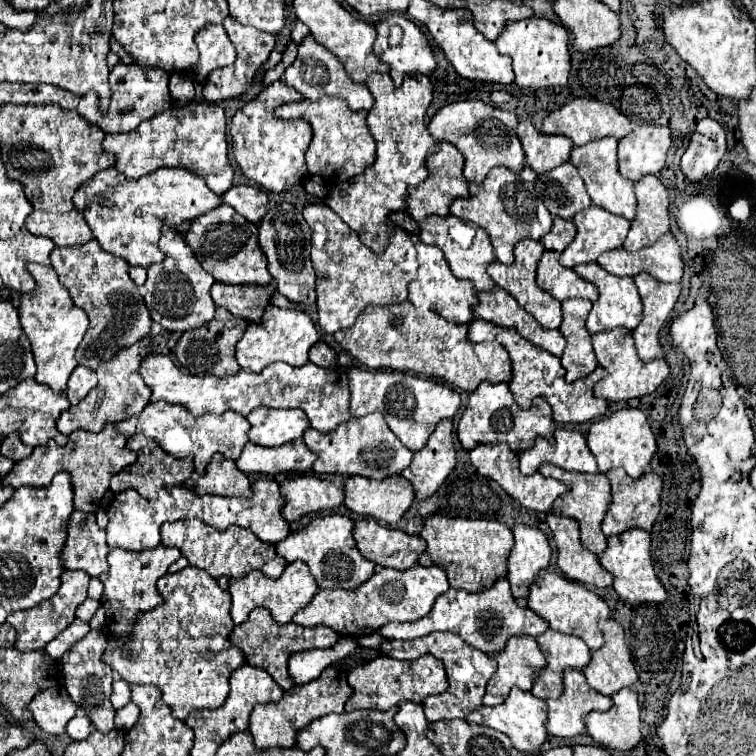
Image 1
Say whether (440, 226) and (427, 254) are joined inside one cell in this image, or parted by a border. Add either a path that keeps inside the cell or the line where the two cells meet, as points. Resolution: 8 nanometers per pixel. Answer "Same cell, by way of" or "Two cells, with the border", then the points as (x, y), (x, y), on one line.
Two cells, with the border (418, 233), (420, 241), (439, 247), (441, 252), (444, 252), (444, 257), (452, 273), (458, 279), (472, 281), (477, 292)

